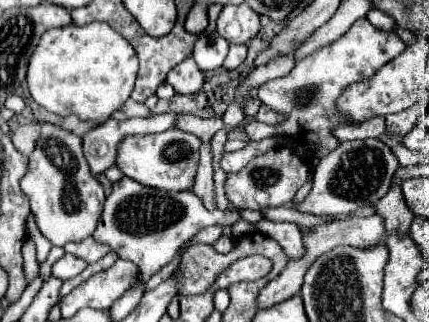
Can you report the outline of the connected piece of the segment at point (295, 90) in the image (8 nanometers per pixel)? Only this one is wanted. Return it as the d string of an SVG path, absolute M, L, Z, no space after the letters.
M366 18L356 20L350 30L340 36L336 42L322 46L320 50L306 56L306 60L298 60L292 72L284 78L270 80L258 88L257 97L263 104L275 107L275 111L286 120L278 126L252 121L244 127L250 140L264 140L270 136L296 136L304 142L318 144L320 156L332 152L332 148L340 146L340 140L334 140L332 130L340 124L352 122L346 114L342 114L336 106L338 96L354 82L370 80L386 62L402 54L406 44L394 32L382 32L374 28Z

